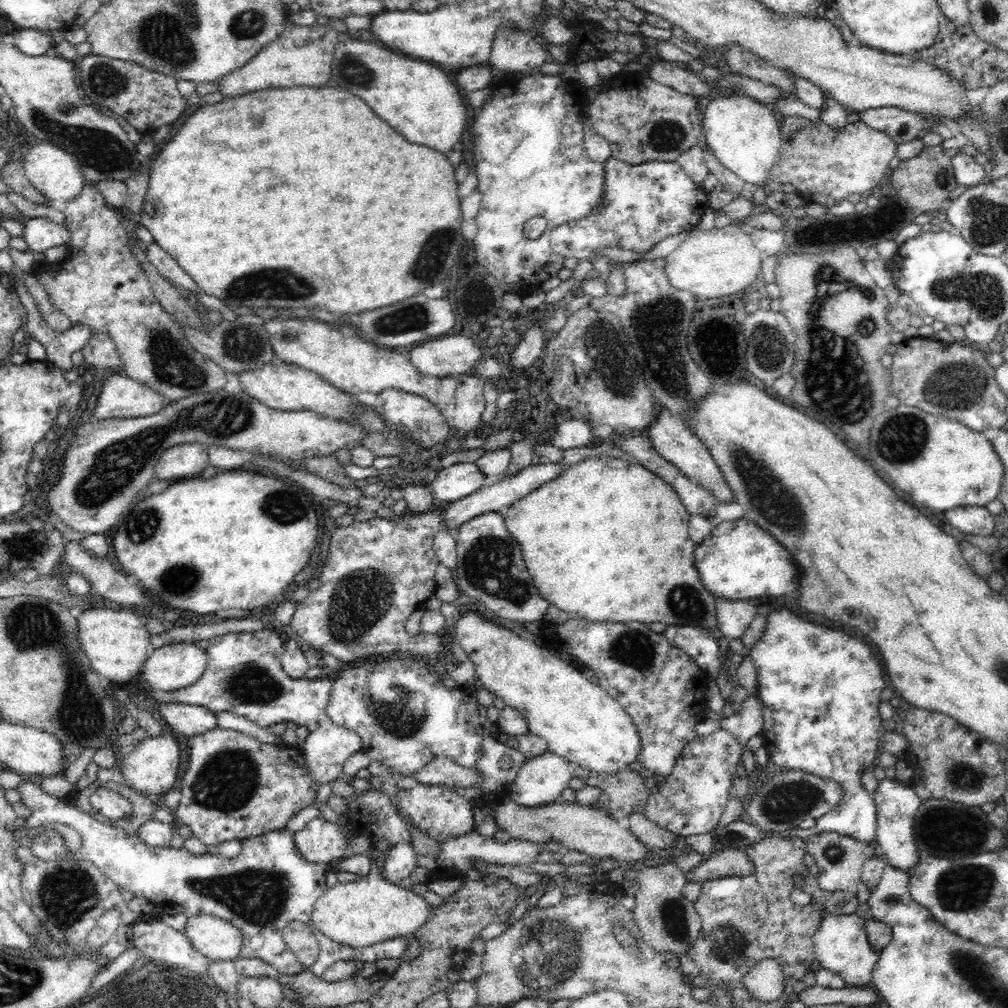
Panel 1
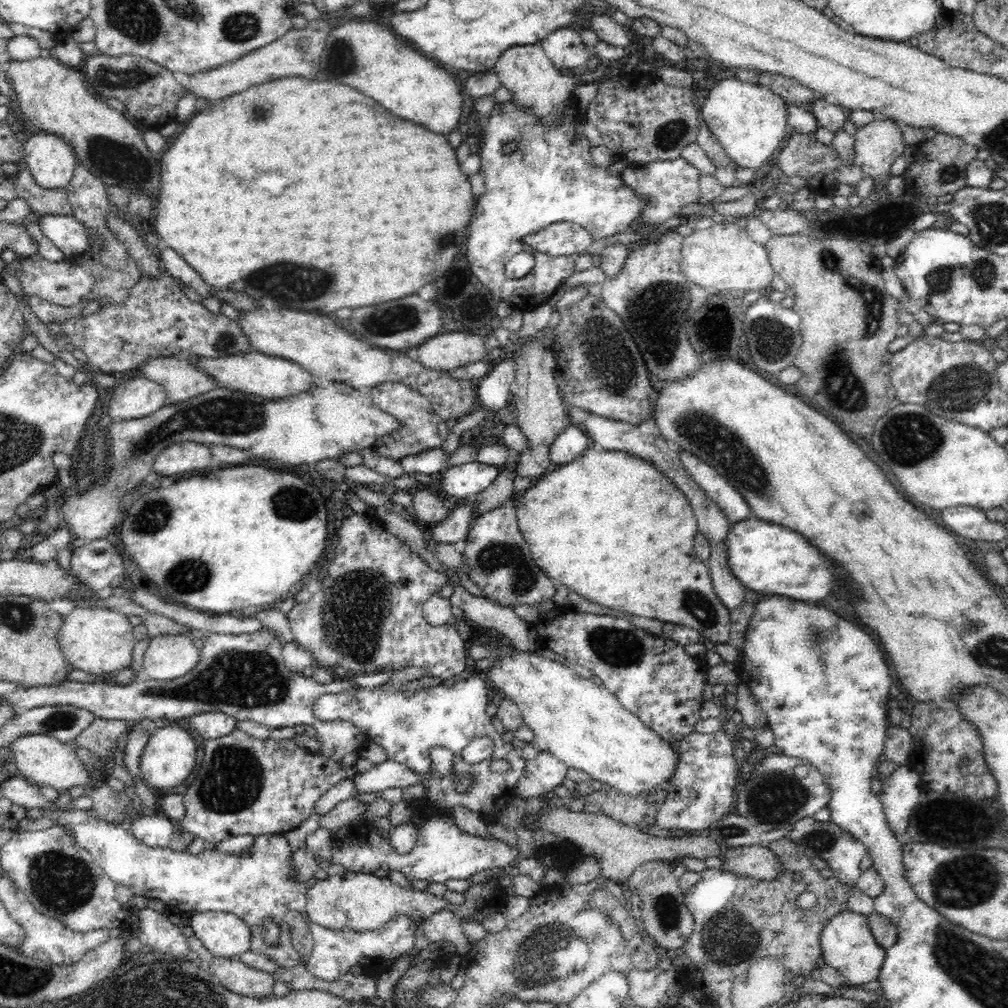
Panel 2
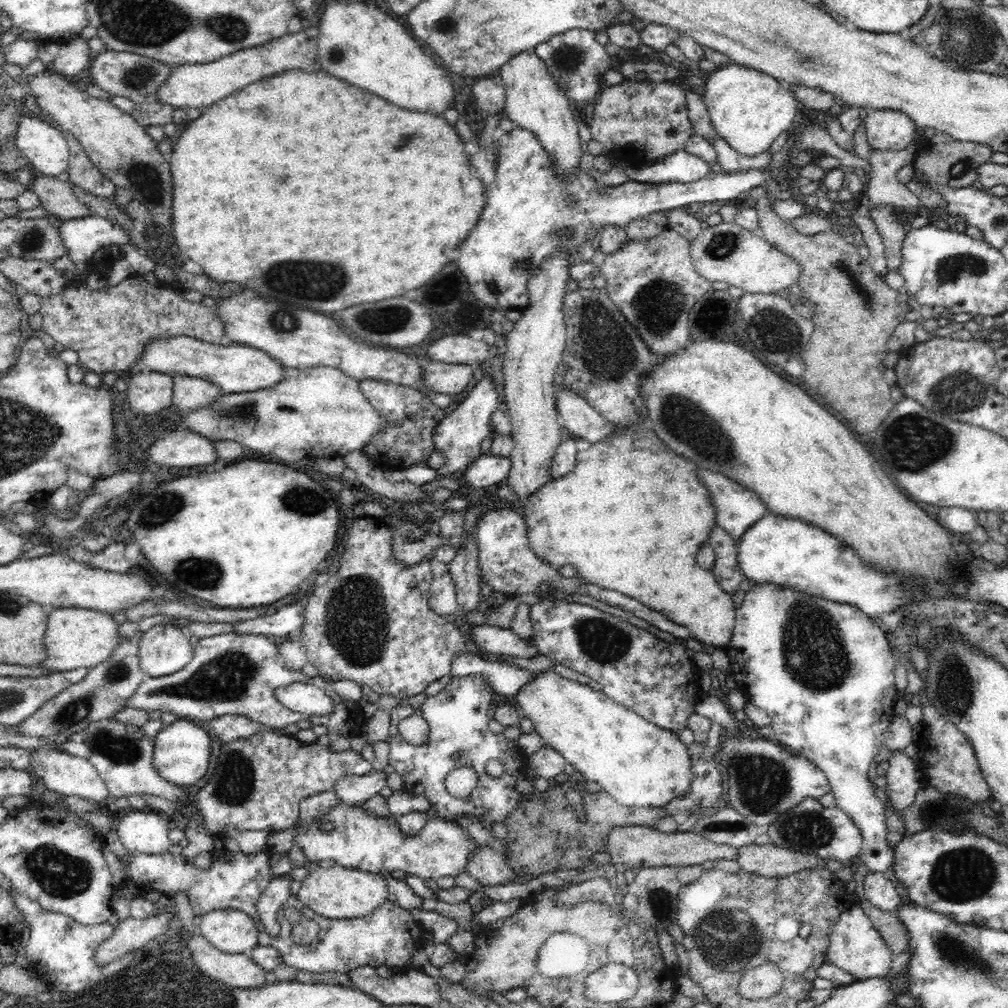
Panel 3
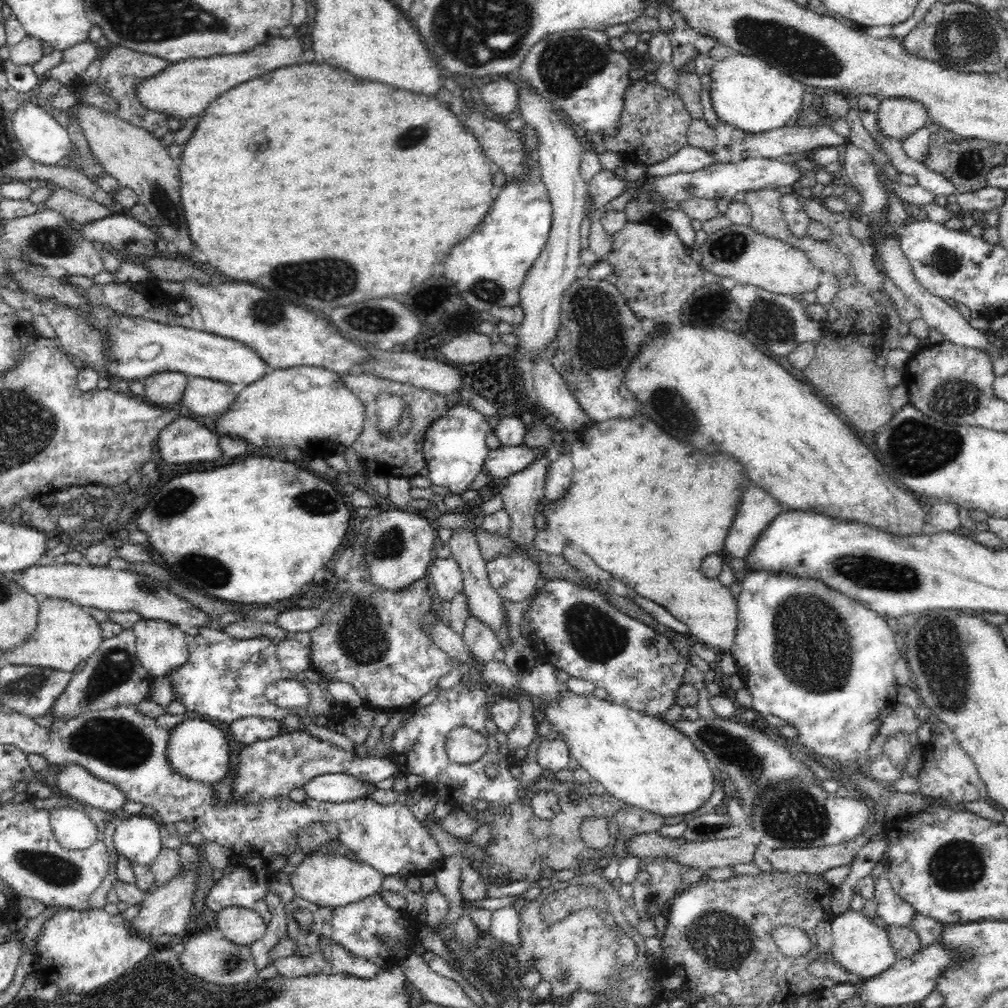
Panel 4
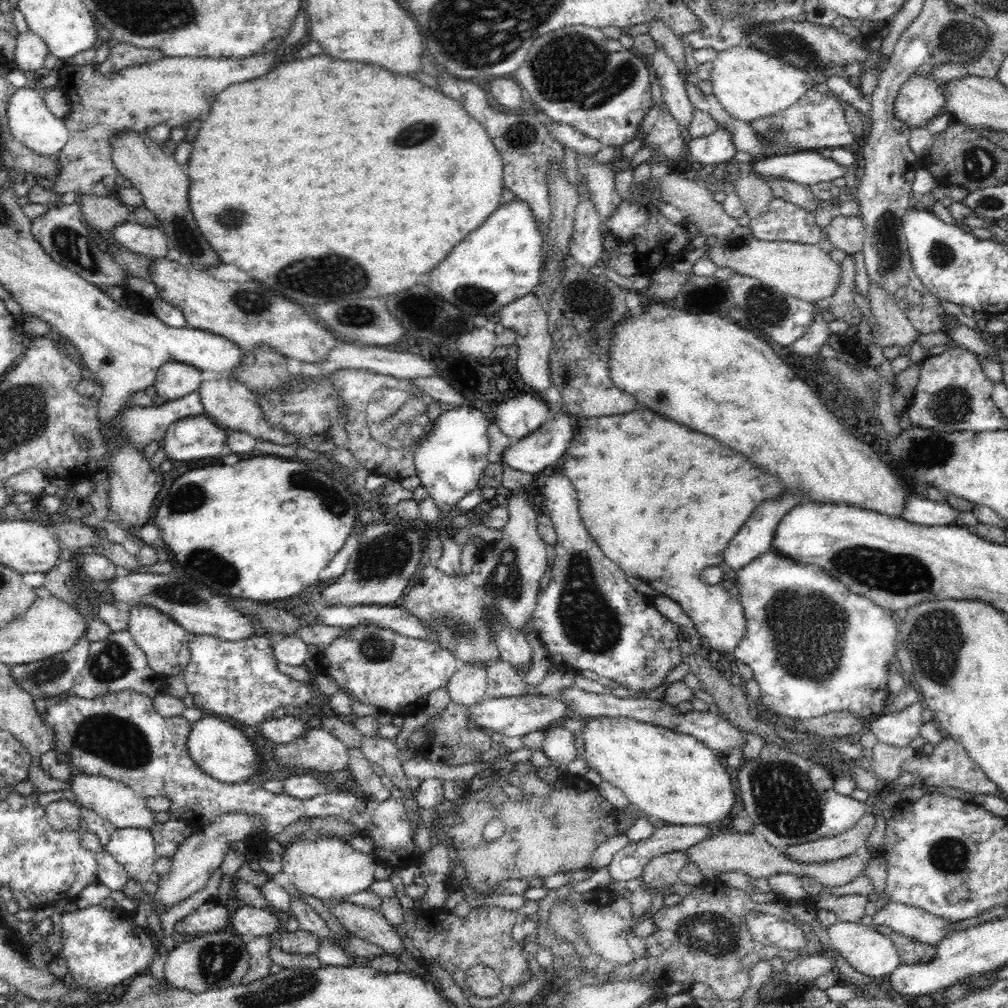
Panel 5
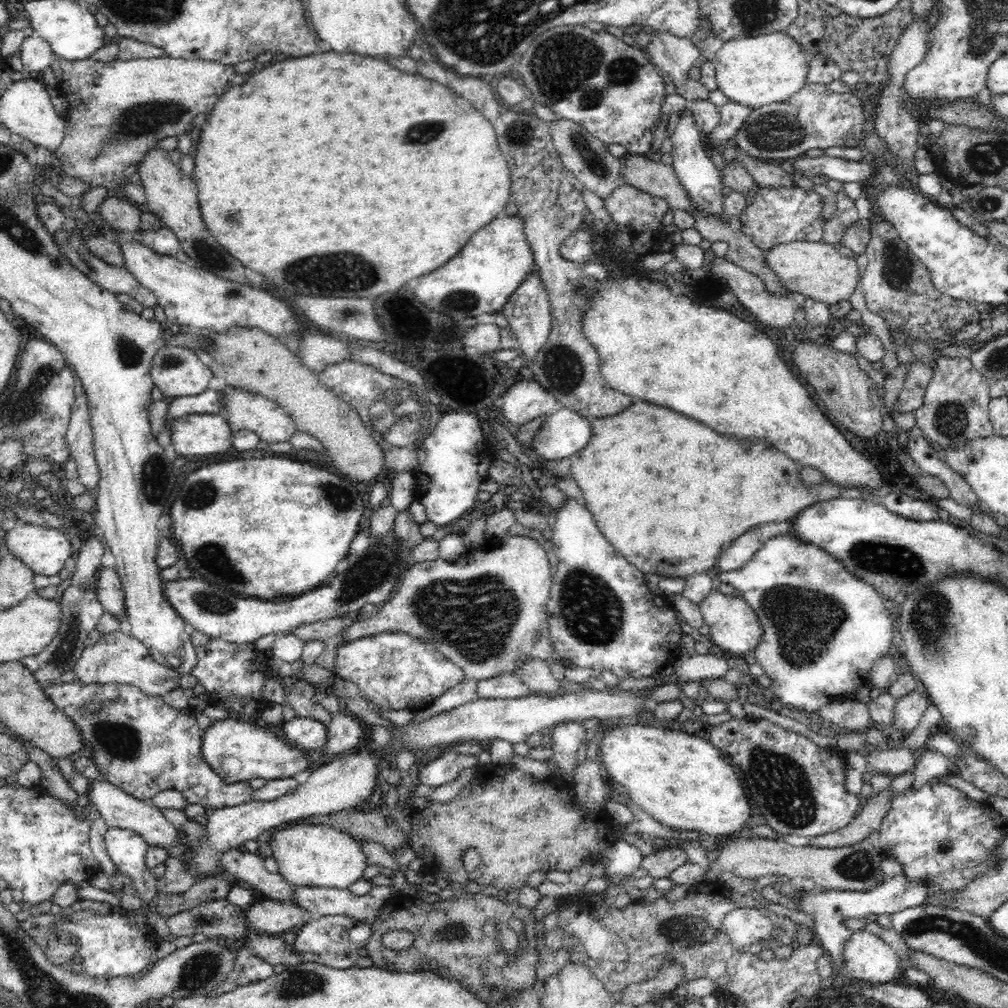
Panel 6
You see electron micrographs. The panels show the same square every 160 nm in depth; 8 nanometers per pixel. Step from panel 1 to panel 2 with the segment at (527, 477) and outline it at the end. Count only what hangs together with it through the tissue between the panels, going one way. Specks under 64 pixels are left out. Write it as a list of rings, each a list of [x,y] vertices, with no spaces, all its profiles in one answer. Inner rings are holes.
[[[467,498],[464,504],[452,509],[451,513],[432,528],[432,538],[435,543],[455,543],[464,540],[474,518],[474,500]]]

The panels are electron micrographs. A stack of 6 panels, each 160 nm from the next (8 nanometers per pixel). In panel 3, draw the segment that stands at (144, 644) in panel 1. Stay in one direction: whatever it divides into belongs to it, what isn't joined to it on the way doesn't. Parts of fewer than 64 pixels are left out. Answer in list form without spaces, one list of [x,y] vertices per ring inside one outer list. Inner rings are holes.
[[[76,607],[48,609],[48,622],[44,634],[43,659],[37,664],[53,671],[64,672],[78,668],[90,669],[110,658],[112,650],[120,644],[118,622],[111,613],[101,613]]]

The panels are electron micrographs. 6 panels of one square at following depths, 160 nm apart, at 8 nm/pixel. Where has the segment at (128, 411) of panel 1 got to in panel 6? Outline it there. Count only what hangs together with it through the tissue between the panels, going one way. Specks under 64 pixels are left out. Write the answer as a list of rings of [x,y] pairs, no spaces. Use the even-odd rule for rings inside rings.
[[[163,347],[150,364],[151,377],[156,388],[162,390],[166,399],[202,394],[208,388],[213,372],[198,359],[194,351],[182,347]]]

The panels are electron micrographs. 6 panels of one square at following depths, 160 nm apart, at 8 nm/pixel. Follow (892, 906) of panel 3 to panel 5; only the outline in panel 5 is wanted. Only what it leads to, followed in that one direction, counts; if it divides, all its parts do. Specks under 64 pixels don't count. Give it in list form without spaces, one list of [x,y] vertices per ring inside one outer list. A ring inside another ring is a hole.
[[[892,900],[879,906],[873,915],[873,922],[876,925],[882,924],[892,928],[894,933],[906,935],[932,946],[939,943],[947,934],[954,932],[947,929],[953,921],[934,916],[924,909]]]

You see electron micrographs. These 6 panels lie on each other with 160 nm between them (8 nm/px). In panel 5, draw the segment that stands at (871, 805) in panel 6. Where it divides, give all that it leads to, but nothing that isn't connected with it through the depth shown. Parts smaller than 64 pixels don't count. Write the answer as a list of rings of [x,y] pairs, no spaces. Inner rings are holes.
[[[870,811],[851,829],[831,838],[820,838],[813,842],[794,844],[783,848],[786,855],[803,862],[821,862],[828,859],[844,858],[863,850],[874,830],[877,818]]]

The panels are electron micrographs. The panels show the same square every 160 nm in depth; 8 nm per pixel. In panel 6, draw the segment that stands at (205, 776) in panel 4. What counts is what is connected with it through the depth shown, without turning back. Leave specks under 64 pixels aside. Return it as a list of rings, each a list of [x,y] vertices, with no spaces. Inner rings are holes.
[[[231,717],[219,722],[213,721],[208,730],[203,732],[203,756],[216,775],[222,776],[228,783],[237,783],[263,778],[266,781],[296,776],[302,770],[306,771],[310,758],[292,744],[280,740],[270,730],[255,726],[246,720],[238,721]]]

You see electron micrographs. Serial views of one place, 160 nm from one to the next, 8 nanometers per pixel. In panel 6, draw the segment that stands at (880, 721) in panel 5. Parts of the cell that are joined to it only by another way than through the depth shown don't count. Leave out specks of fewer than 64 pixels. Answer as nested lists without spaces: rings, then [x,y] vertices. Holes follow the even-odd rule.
[[[917,690],[908,697],[904,696],[896,700],[894,729],[884,728],[889,739],[911,734],[930,705],[927,694],[920,694]]]

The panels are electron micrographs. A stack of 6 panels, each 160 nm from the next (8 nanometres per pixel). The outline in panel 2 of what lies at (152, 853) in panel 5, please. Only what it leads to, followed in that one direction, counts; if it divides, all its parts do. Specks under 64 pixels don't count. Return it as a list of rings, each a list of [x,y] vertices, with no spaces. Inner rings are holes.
[[[142,814],[126,828],[141,845],[150,849],[168,847],[174,833],[175,822],[165,814]]]

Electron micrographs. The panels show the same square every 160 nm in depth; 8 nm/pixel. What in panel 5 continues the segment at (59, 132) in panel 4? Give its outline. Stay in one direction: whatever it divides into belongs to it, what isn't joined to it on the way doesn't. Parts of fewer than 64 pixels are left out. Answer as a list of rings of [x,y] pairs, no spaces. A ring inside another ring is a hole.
[[[33,86],[18,87],[7,101],[8,128],[14,138],[35,154],[43,154],[55,158],[58,152],[66,146],[69,130],[65,119],[60,120],[49,111],[44,97]]]

